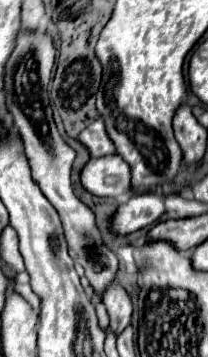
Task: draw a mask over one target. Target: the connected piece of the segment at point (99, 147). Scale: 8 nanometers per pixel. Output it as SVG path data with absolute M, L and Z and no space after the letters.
M102 119L94 121L92 125L88 125L88 127L78 135L78 141L82 141L82 143L88 147L88 151L90 151L92 157L104 157L104 155L116 153L114 143L110 141L110 137L108 137L108 133L106 133L106 129L104 129L104 121L102 121Z

